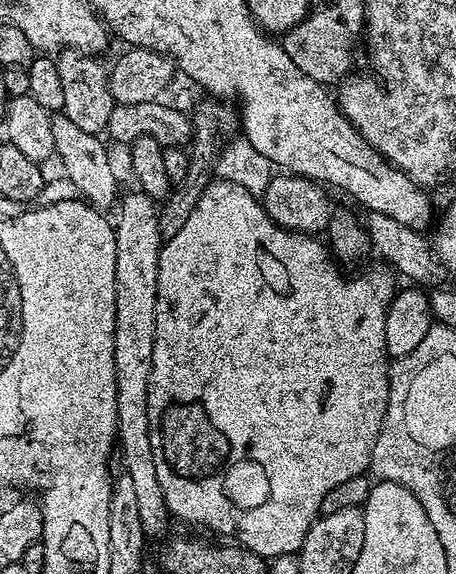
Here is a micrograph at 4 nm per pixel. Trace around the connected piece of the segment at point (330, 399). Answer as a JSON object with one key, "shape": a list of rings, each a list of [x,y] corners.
{"shape":[[[220,178],[214,179],[205,189],[195,206],[191,210],[191,218],[183,222],[179,234],[175,238],[165,240],[161,245],[159,254],[159,282],[157,283],[157,301],[155,302],[155,350],[151,358],[151,374],[149,375],[149,389],[147,390],[147,418],[149,419],[149,429],[151,430],[151,450],[155,458],[155,474],[159,474],[159,486],[163,488],[163,498],[167,502],[170,513],[181,520],[186,520],[189,524],[198,524],[201,528],[210,528],[213,532],[218,532],[221,536],[237,536],[236,543],[240,547],[251,550],[255,554],[266,558],[276,558],[278,556],[292,556],[300,553],[301,543],[304,542],[308,530],[317,520],[323,498],[335,486],[347,482],[347,478],[355,478],[362,475],[368,469],[369,455],[377,441],[377,435],[381,429],[381,423],[387,410],[389,401],[389,369],[391,367],[391,357],[385,350],[385,327],[387,326],[387,310],[395,295],[393,280],[385,272],[365,272],[362,276],[341,276],[342,269],[338,261],[331,255],[330,249],[324,243],[321,244],[316,235],[304,232],[289,232],[285,228],[279,227],[271,217],[265,213],[265,205],[254,193],[248,192],[243,186],[233,184],[229,180]]]}

